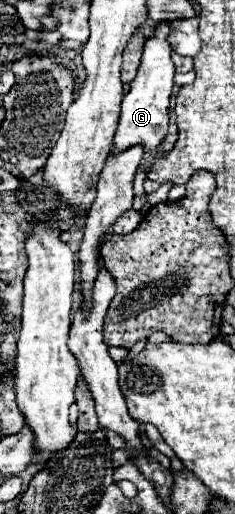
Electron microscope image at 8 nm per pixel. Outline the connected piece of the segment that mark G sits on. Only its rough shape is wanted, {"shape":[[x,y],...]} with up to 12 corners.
{"shape":[[171,20],[145,40],[121,102],[117,152],[167,134]]}

